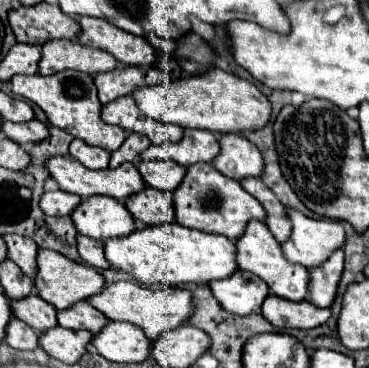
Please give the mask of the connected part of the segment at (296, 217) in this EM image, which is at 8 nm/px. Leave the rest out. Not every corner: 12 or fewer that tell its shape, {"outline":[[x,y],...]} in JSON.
{"outline":[[293,207],[281,251],[311,269],[343,245],[339,221],[313,219]]}

